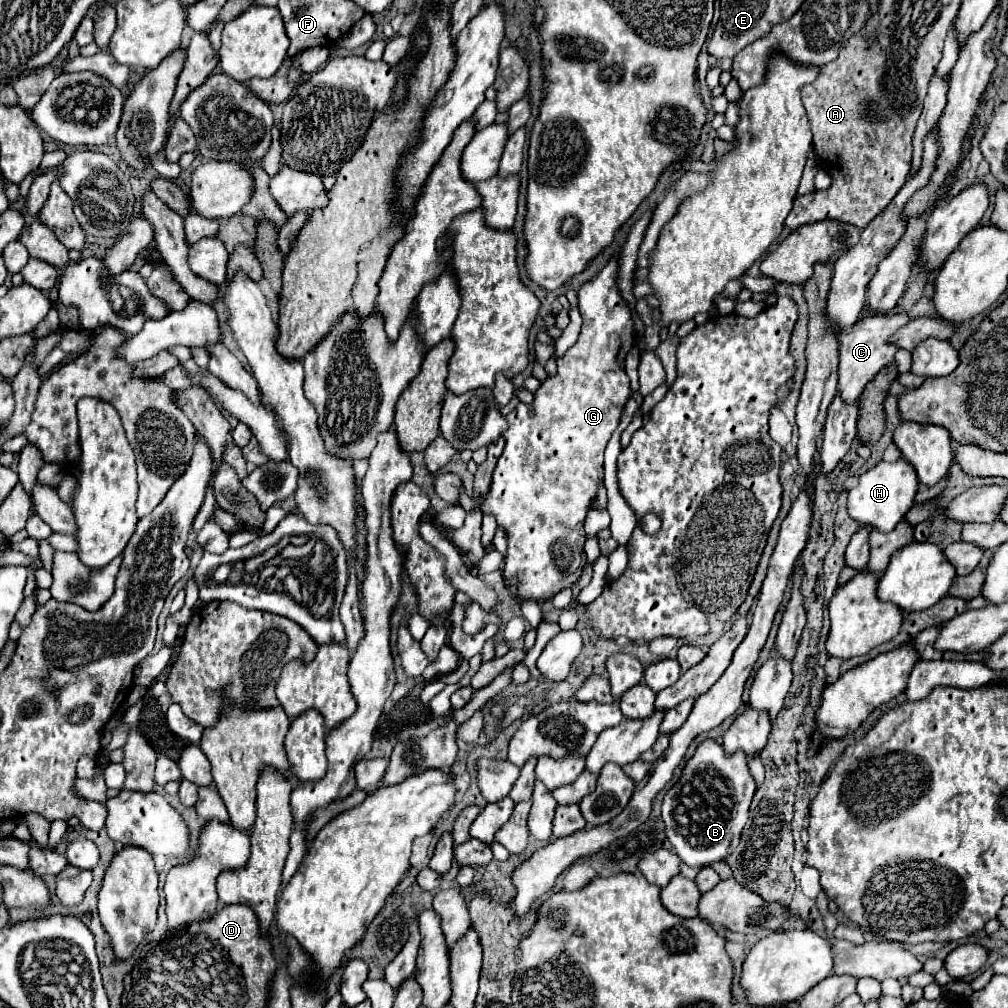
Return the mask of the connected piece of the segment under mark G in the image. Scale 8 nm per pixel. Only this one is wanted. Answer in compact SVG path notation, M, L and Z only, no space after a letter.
M613 257L595 279L581 285L579 313L583 317L583 327L577 343L557 359L557 375L547 377L549 381L541 383L535 393L535 401L531 405L519 403L505 417L509 423L509 429L503 433L505 449L497 461L491 489L481 499L481 511L493 513L497 523L507 531L509 549L505 555L503 577L509 593L519 603L527 599L551 599L561 589L571 587L581 577L581 569L587 561L583 553L583 521L591 501L595 499L597 483L603 479L603 451L631 393L629 377L623 367L625 355L633 347L635 337L631 313L619 295L615 275L617 257Z

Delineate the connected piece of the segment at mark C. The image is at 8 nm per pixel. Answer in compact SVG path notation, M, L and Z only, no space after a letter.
M887 313L875 317L859 317L851 331L843 331L839 335L839 393L847 403L853 403L861 397L867 383L893 361L897 349L891 345L891 337L911 321L907 313Z

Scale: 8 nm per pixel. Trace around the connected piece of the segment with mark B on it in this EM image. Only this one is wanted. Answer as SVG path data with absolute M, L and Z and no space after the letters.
M705 739L687 761L681 779L663 799L661 817L665 821L665 833L679 859L689 867L707 867L733 853L741 841L753 793L755 783L743 753L725 757L721 745Z

